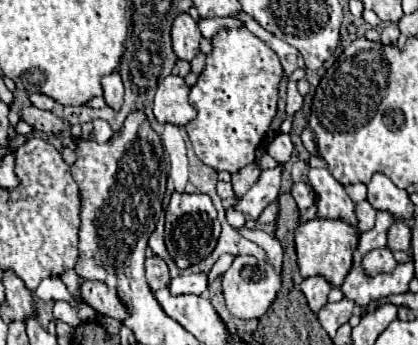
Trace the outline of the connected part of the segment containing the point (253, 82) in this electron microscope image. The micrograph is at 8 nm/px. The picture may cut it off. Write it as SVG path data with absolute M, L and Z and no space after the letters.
M245 26L219 30L211 44L213 50L207 54L205 70L189 94L189 102L195 106L197 118L191 120L185 130L203 164L215 172L227 170L229 174L237 174L255 160L255 150L277 114L283 70L279 56L271 46L251 34Z

